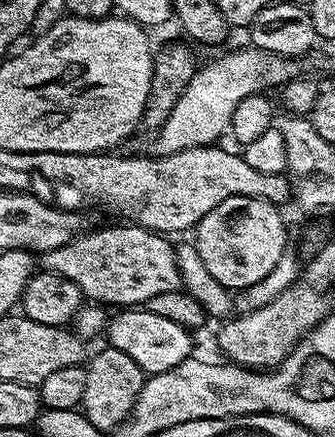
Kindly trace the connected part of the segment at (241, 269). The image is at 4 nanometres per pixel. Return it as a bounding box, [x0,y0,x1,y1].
[193,196,287,292]

